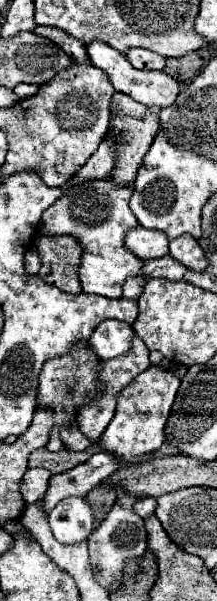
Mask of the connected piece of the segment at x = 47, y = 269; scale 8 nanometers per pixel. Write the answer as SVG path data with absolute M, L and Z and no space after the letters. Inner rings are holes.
M45 235L35 247L41 255L39 277L61 291L81 293L77 269L83 249L79 241L73 235Z

